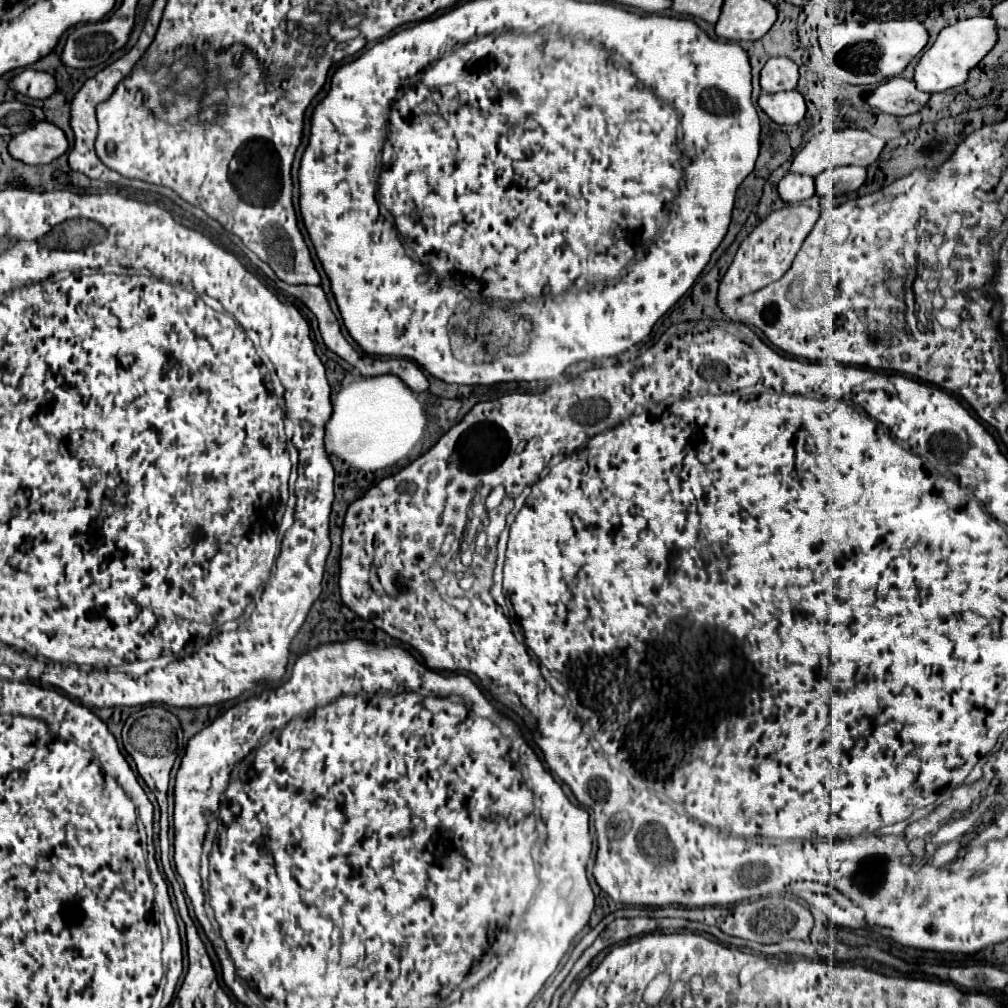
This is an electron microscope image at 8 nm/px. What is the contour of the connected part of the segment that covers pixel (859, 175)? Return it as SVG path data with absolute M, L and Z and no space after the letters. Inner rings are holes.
M844 166L832 168L828 172L818 174L816 178L816 194L818 196L834 196L858 190L866 182L866 168L862 166Z

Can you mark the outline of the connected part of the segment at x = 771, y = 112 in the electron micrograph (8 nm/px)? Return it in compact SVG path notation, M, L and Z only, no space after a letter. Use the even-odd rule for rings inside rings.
M778 92L778 94L760 94L758 106L766 112L776 124L798 124L806 114L806 104L800 92Z

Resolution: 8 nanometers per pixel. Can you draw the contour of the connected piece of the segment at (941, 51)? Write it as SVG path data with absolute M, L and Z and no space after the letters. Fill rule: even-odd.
M974 16L974 18L966 18L960 20L952 26L946 26L932 48L928 48L918 64L916 64L916 72L914 72L914 82L916 88L920 88L922 92L944 92L948 88L960 86L966 82L966 74L994 48L996 44L996 24L992 18L986 16Z

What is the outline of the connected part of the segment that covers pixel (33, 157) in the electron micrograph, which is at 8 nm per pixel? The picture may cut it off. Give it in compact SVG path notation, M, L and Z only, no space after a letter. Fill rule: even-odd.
M44 120L40 124L32 124L28 132L12 136L8 144L10 156L24 164L50 164L66 150L68 140L64 132L58 126Z

